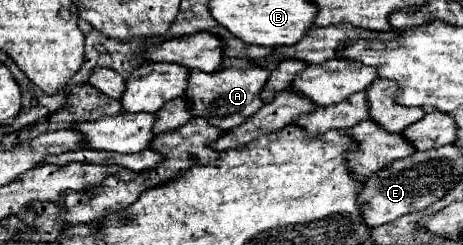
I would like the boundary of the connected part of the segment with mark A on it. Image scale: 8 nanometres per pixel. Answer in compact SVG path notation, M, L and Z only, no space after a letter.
M224 58L222 68L218 72L206 74L200 70L190 72L190 88L186 88L186 100L190 114L196 118L208 120L208 124L214 124L220 130L230 130L238 124L242 124L246 118L250 118L258 108L262 108L260 100L260 90L266 84L268 70L256 66L250 60L240 60L240 58Z

